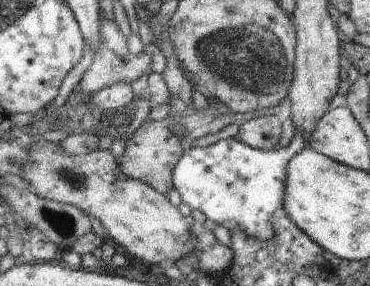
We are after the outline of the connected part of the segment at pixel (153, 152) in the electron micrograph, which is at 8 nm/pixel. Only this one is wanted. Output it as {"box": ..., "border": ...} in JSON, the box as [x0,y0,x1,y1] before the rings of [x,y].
{"box":[116,120,183,196],"border":[[[146,120],[136,135],[126,140],[126,148],[121,156],[116,157],[119,170],[130,178],[147,183],[165,196],[173,187],[172,170],[183,154],[183,145],[178,137],[168,129],[164,121]]]}

